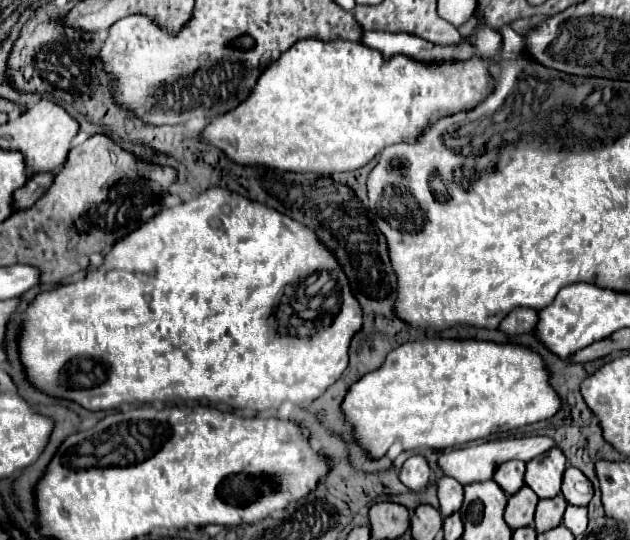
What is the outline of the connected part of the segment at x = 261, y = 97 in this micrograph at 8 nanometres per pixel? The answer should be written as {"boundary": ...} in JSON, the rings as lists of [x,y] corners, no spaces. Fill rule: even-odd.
{"boundary":[[[303,39],[299,43],[295,43],[289,51],[285,51],[275,63],[271,63],[271,67],[267,67],[267,71],[263,71],[261,79],[255,83],[255,91],[245,99],[245,103],[239,103],[239,107],[235,107],[233,111],[223,113],[221,117],[213,119],[201,133],[201,141],[207,145],[213,145],[217,149],[221,149],[233,163],[239,165],[261,165],[267,169],[277,169],[277,171],[289,171],[289,173],[303,173],[303,171],[315,171],[315,173],[335,173],[335,171],[355,171],[359,167],[363,167],[365,163],[369,163],[377,153],[381,153],[387,145],[393,143],[401,143],[401,141],[415,141],[423,127],[427,127],[431,123],[431,117],[435,115],[435,111],[447,111],[447,113],[459,113],[459,111],[467,111],[473,109],[479,101],[483,101],[489,91],[491,91],[491,67],[495,65],[495,61],[483,61],[479,57],[469,59],[469,61],[443,61],[443,63],[417,63],[409,57],[403,55],[395,55],[389,61],[383,61],[383,55],[379,55],[379,51],[373,51],[361,43],[353,43],[353,41],[319,41],[319,39]]]}

